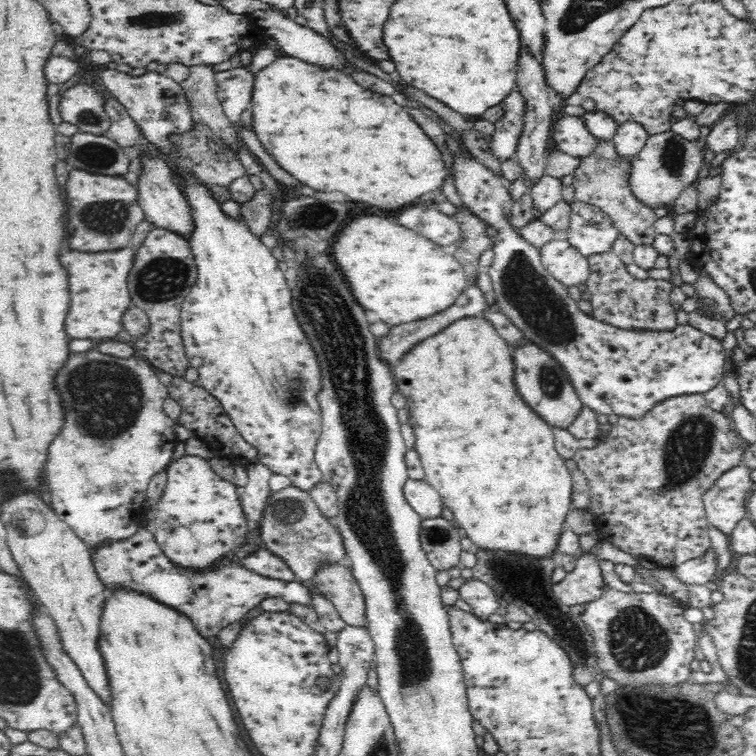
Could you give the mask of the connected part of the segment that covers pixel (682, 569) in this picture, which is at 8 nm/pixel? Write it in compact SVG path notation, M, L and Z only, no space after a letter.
M711 548L699 560L690 559L671 568L674 578L680 580L683 587L692 586L692 584L706 585L707 582L719 579L719 573L716 572L715 567L715 554Z

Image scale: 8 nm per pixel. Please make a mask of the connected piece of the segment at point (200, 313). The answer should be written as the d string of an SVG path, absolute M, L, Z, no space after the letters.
M193 176L185 180L184 196L189 201L190 208L194 217L193 238L189 241L193 248L194 258L197 264L197 279L194 286L190 288L190 294L186 296L181 304L181 336L185 347L185 356L187 357L189 367L198 371L198 383L205 390L208 390L219 402L226 414L231 418L239 433L244 437L246 442L257 448L256 461L264 464L272 473L287 476L294 486L302 490L309 491L322 483L323 475L315 462L315 446L321 431L320 412L318 412L318 402L316 402L316 392L320 388L320 370L316 364L316 356L302 334L292 306L290 306L290 288L283 272L278 267L278 261L272 256L271 250L266 247L260 238L256 238L245 225L245 220L241 217L232 218L226 215L220 203L212 196L212 192L206 186L200 183Z

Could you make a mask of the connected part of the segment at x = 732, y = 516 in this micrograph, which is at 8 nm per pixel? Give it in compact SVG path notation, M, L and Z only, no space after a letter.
M734 466L724 472L703 496L705 513L711 526L731 536L736 523L746 517L745 500L750 496L753 481L745 466Z

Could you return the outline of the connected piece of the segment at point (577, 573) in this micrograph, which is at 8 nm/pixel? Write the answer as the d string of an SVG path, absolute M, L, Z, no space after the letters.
M594 549L586 556L577 557L574 568L560 582L552 585L555 598L569 608L598 600L606 587Z

